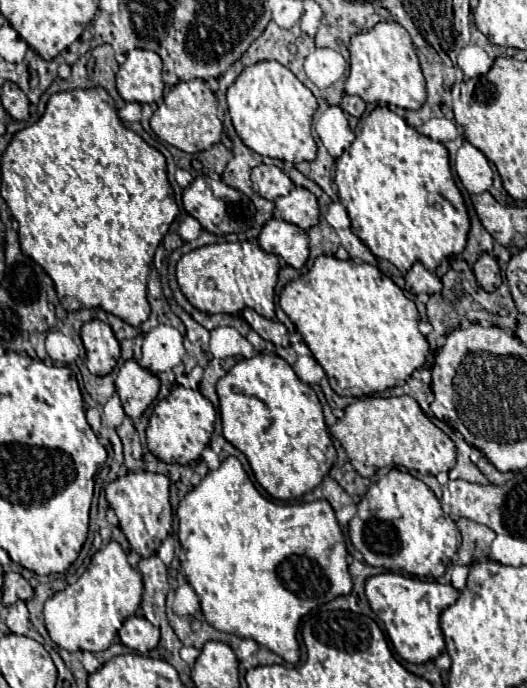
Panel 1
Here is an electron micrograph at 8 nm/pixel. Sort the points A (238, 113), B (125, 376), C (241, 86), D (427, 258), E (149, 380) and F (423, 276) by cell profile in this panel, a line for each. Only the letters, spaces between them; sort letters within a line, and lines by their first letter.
A C
B E
D
F

